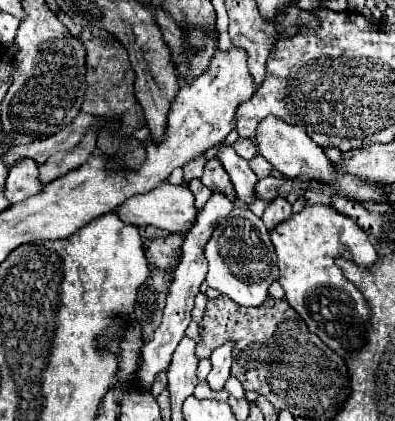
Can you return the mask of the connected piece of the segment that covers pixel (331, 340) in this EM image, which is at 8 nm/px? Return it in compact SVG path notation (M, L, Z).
M316 204L292 214L286 222L278 224L270 236L278 256L278 282L286 292L286 302L330 350L342 356L360 350L366 344L372 310L366 304L364 294L342 276L342 270L334 260L342 256L358 266L370 268L378 260L378 252L368 240L368 234L334 208Z

